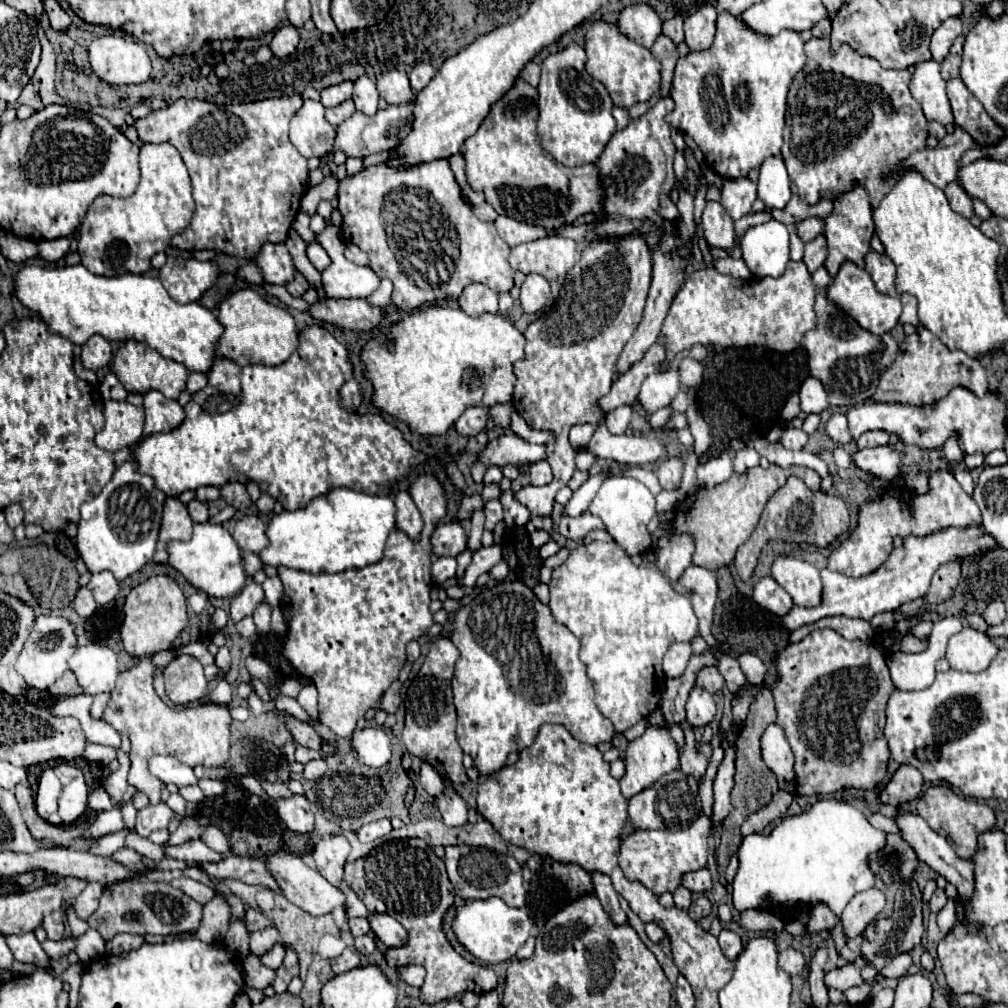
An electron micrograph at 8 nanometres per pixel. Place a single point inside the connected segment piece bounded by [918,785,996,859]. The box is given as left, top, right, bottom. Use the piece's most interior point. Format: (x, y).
(961, 821)

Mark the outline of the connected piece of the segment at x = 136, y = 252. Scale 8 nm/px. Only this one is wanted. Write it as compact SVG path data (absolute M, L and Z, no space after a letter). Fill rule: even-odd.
M146 143L140 149L140 171L142 177L134 195L98 197L84 217L78 253L82 255L82 265L96 275L114 277L124 273L146 273L152 255L164 251L172 235L188 227L194 213L188 171L172 145Z

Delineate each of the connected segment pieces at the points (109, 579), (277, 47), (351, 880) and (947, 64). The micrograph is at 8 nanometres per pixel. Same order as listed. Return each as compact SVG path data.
M102 571L102 573L94 573L90 577L88 589L94 595L94 601L98 605L106 605L110 603L116 595L118 595L118 581L114 579L114 575L110 571Z
M284 25L276 31L270 47L274 51L276 57L288 57L290 53L296 51L298 47L298 41L300 41L300 35L298 35L298 29L294 25Z
M422 839L386 841L372 849L368 857L346 863L344 879L352 891L364 901L368 911L382 911L392 915L408 931L408 941L402 947L386 949L388 965L422 965L426 967L426 981L420 991L424 1003L438 1003L452 999L458 993L474 991L486 993L496 989L496 973L466 961L448 941L442 931L442 919L454 905L454 887L446 875L444 861L436 857L432 847Z
M956 37L956 41L952 43L950 47L950 53L948 57L942 61L942 79L944 81L950 81L954 77L958 77L958 71L960 71L960 55L962 55L962 43L964 43L964 37Z

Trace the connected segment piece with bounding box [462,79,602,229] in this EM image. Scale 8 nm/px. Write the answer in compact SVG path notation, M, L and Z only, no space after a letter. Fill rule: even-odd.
M518 79L508 95L492 105L490 115L484 119L480 129L464 141L462 155L466 159L470 185L486 195L486 201L496 209L496 213L528 225L552 229L572 223L580 215L598 211L602 189L594 165L570 169L540 149L536 119L536 89L524 83L524 79Z

